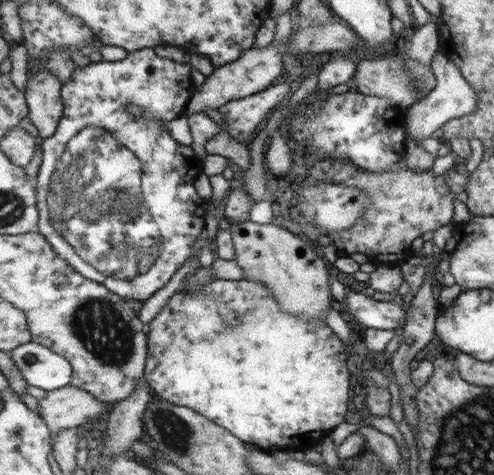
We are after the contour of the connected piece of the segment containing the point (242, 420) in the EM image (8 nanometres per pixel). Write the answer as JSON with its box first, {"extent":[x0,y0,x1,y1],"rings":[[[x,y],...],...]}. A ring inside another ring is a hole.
{"extent":[144,280,352,452],"rings":[[[215,280],[204,287],[197,287],[193,294],[177,294],[169,300],[169,304],[159,312],[159,316],[148,326],[149,335],[149,358],[147,369],[144,374],[145,381],[150,384],[158,398],[167,402],[173,402],[177,406],[188,406],[192,410],[199,411],[199,414],[206,415],[213,422],[229,430],[231,434],[265,452],[276,450],[306,451],[313,449],[319,444],[332,430],[333,426],[339,426],[345,422],[349,412],[349,392],[352,389],[351,372],[347,364],[347,348],[339,336],[327,326],[323,321],[307,321],[301,317],[287,314],[283,311],[279,300],[275,299],[272,290],[265,287],[262,283],[247,282],[243,280]]]}

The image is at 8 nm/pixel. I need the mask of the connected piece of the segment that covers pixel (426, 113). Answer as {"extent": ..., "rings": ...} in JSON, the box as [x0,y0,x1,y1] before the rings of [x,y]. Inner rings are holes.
{"extent":[405,50,477,139],"rings":[[[437,50],[434,52],[434,57],[430,60],[429,65],[436,80],[434,87],[424,98],[421,98],[415,105],[405,110],[406,130],[412,137],[417,136],[419,139],[431,136],[434,130],[437,130],[448,120],[469,114],[473,109],[477,108],[474,91],[461,76],[460,70],[454,62],[451,62],[446,55],[442,55]]]}

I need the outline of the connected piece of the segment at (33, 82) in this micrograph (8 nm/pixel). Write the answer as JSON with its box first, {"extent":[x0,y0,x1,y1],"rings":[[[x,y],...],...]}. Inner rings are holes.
{"extent":[26,68,64,139],"rings":[[[47,68],[33,75],[27,82],[26,101],[31,120],[39,128],[44,139],[52,137],[63,118],[62,101],[64,83]]]}

